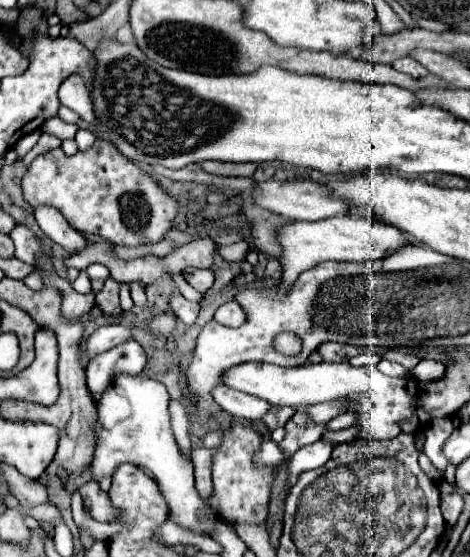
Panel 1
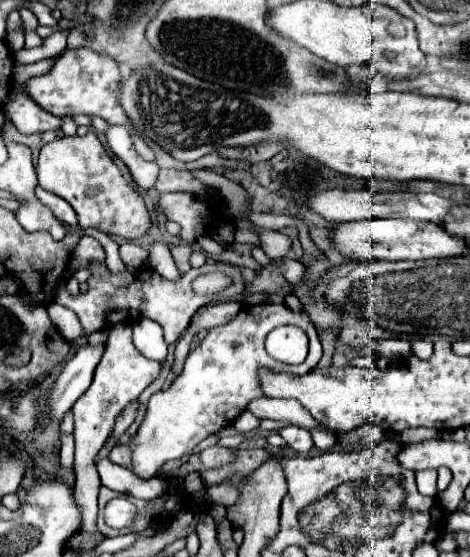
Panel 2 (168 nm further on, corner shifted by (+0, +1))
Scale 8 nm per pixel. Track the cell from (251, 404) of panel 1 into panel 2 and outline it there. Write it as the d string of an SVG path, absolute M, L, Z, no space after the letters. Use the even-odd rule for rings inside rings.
M259 397L249 401L247 409L259 417L259 419L277 419L277 421L293 421L303 429L325 429L313 421L313 417L293 399L269 399L269 397Z

